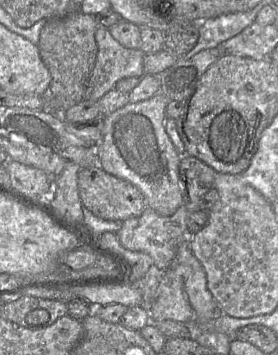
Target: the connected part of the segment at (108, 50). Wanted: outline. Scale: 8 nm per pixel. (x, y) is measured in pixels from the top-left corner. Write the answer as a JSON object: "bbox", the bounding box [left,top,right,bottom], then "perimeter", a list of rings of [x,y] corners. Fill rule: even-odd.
{"bbox":[83,24,145,101],"perimeter":[[[97,24],[95,41],[98,53],[91,72],[83,100],[98,101],[104,94],[114,89],[115,84],[124,78],[145,75],[144,53],[140,49],[122,46],[109,32]]]}

